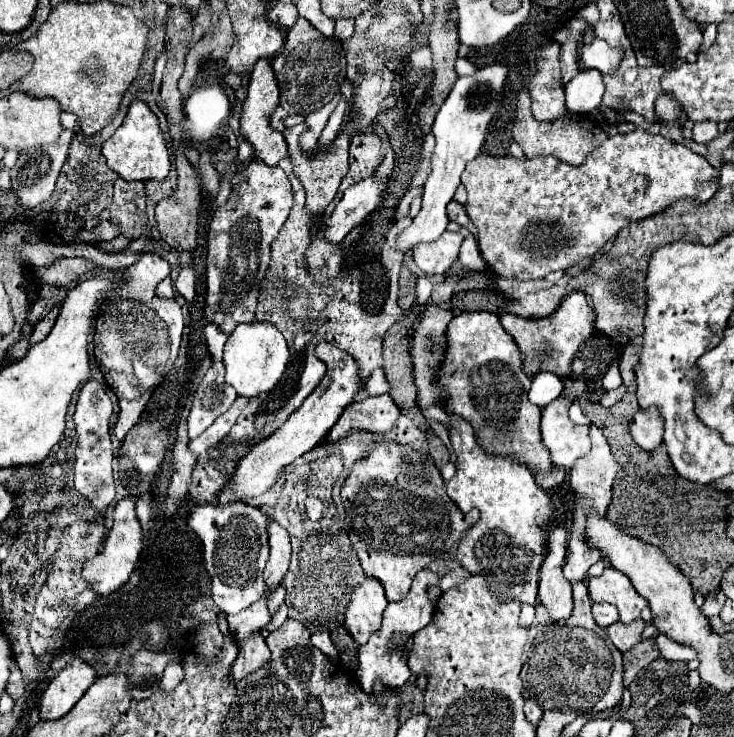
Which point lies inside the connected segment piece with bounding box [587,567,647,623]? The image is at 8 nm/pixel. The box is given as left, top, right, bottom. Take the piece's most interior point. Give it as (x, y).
(612, 587)

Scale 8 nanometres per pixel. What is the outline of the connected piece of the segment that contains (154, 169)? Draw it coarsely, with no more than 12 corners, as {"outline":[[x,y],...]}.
{"outline":[[133,101],[105,141],[125,181],[163,181],[171,167],[159,119]]}

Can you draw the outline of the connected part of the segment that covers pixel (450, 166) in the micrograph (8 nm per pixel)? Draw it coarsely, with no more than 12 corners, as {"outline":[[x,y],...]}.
{"outline":[[505,65],[459,77],[431,133],[423,207],[397,247],[437,241],[503,101]]}

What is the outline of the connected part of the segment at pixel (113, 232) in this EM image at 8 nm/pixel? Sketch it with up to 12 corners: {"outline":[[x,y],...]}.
{"outline":[[103,221],[95,229],[79,233],[85,243],[111,241],[117,225]]}

